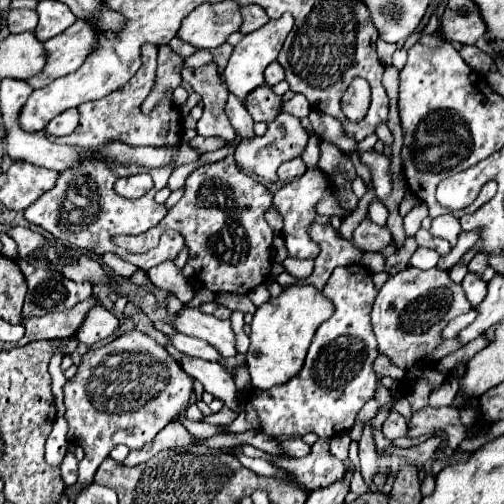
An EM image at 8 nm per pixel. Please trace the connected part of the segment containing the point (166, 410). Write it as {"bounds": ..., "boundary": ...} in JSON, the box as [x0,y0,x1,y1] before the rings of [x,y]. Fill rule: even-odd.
{"bounds":[64,331,192,489],"boundary":[[[140,331],[126,333],[104,347],[96,347],[88,351],[82,357],[82,363],[78,365],[76,375],[64,385],[64,405],[66,405],[66,421],[68,421],[68,433],[66,439],[74,445],[80,445],[86,451],[86,463],[80,465],[78,483],[82,489],[86,489],[100,463],[108,457],[108,453],[124,443],[130,449],[142,449],[144,443],[150,443],[154,435],[166,427],[178,413],[182,413],[188,405],[192,393],[192,379],[182,371],[182,367],[174,361],[174,357],[160,347],[154,339]]]}

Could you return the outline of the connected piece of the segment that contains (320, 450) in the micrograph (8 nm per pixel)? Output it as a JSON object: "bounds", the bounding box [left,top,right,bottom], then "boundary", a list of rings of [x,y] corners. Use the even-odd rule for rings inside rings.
{"bounds":[240,439,346,489],"boundary":[[[318,439],[312,447],[312,453],[302,459],[282,459],[266,455],[254,447],[240,447],[244,455],[256,457],[256,459],[268,459],[274,461],[278,467],[290,471],[296,475],[300,483],[304,483],[308,489],[322,489],[328,487],[328,483],[334,483],[338,479],[344,479],[346,467],[342,461],[338,461],[330,453],[330,439]]]}

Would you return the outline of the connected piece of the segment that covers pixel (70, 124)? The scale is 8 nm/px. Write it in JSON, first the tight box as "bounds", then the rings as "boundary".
{"bounds":[46,109,78,137],"boundary":[[[68,109],[68,111],[56,115],[46,125],[46,133],[56,135],[56,137],[62,137],[62,135],[70,135],[76,127],[78,127],[78,111],[76,109]]]}

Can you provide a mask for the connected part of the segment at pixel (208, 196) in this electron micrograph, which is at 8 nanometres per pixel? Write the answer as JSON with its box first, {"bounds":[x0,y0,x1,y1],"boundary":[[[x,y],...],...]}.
{"bounds":[114,155,274,295],"boundary":[[[228,155],[208,167],[200,167],[186,179],[184,197],[168,211],[168,215],[142,235],[116,235],[114,245],[130,253],[144,253],[154,247],[166,229],[176,229],[186,239],[190,249],[188,265],[194,267],[200,283],[212,293],[246,295],[250,289],[264,283],[272,269],[272,237],[274,231],[264,219],[264,211],[272,203],[272,191],[246,173],[242,173],[234,157]]]}

